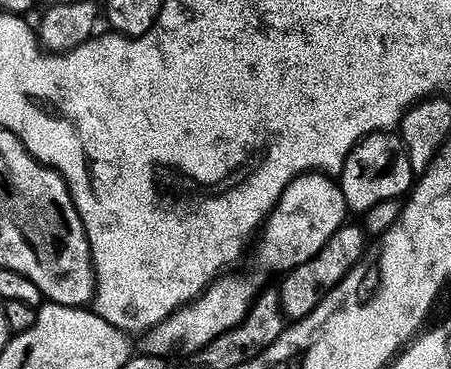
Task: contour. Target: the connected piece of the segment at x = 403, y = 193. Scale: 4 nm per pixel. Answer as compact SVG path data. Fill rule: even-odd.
M395 132L370 135L356 145L346 159L344 172L338 177L338 184L349 210L357 215L370 212L378 207L378 203L407 198L414 188L414 174L404 140Z

